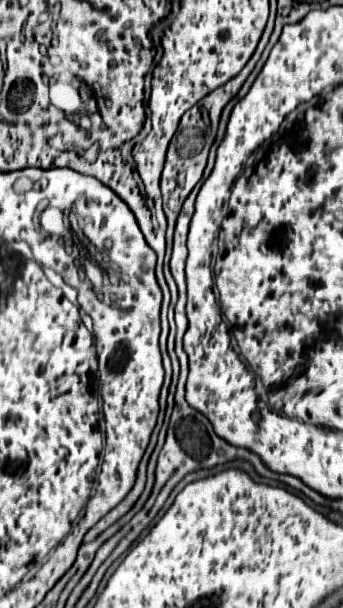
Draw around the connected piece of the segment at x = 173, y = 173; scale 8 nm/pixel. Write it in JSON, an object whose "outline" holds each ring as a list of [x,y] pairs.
{"outline":[[[247,72],[237,74],[237,78],[231,78],[229,82],[225,82],[223,86],[219,86],[217,90],[209,92],[191,110],[187,110],[183,114],[183,118],[179,122],[179,128],[177,128],[177,134],[173,136],[173,142],[169,144],[165,168],[163,168],[163,174],[161,174],[161,194],[163,194],[163,210],[165,210],[165,216],[167,216],[167,234],[173,232],[177,214],[181,210],[181,204],[185,202],[185,198],[189,196],[189,192],[193,190],[193,186],[203,176],[209,148],[211,148],[211,144],[215,142],[215,136],[217,136],[217,126],[219,126],[221,110],[239,92],[239,88],[243,86],[243,82],[245,82],[247,76],[249,76]]]}

